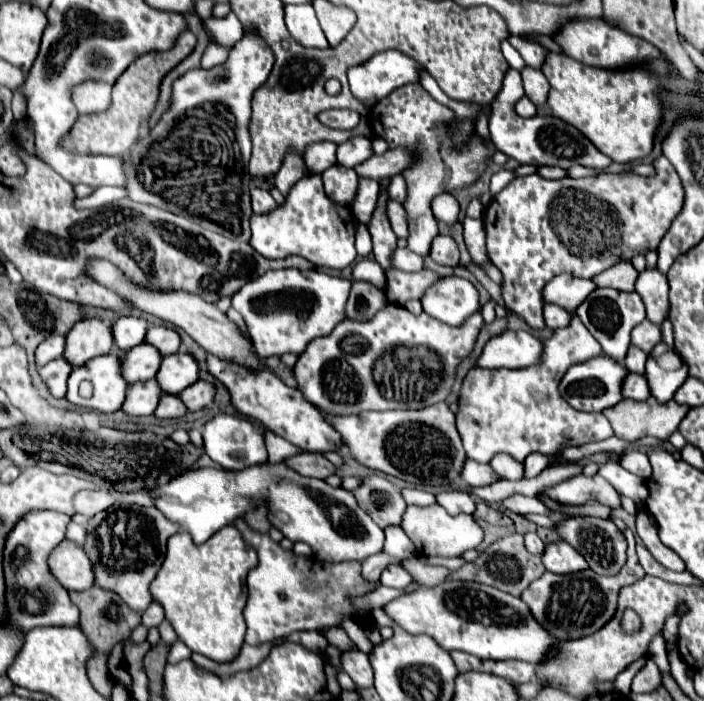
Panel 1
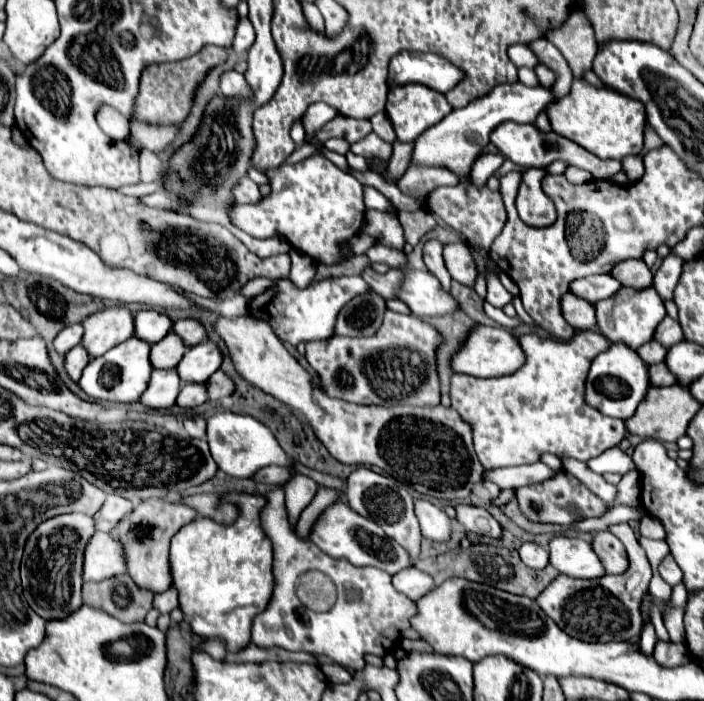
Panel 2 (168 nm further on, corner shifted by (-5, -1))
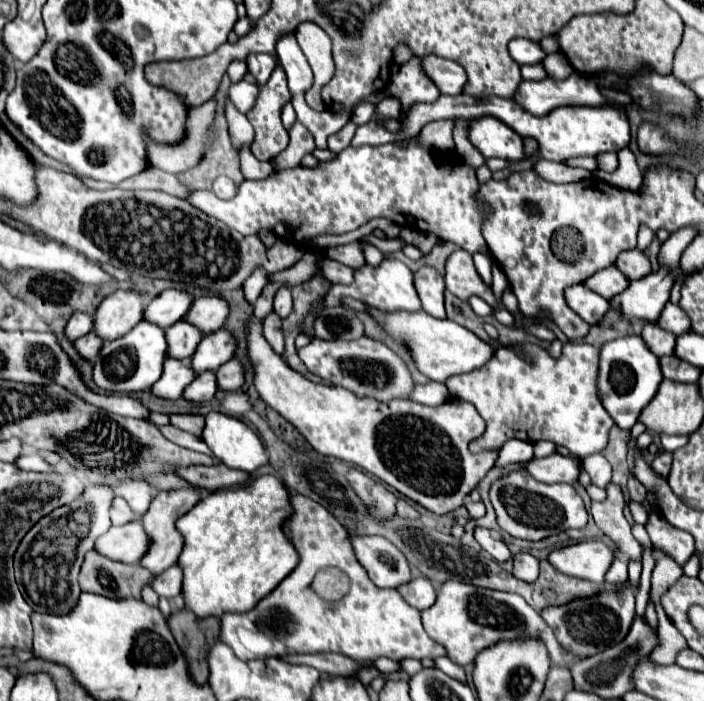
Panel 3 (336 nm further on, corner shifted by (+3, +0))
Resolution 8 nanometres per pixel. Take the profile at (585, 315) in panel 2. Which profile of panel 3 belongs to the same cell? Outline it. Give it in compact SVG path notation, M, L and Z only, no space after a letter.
M576 284L576 286L570 286L566 288L564 292L566 296L566 304L590 326L598 324L598 320L608 312L610 304L606 298L594 294L592 290L588 290L586 286L582 284Z

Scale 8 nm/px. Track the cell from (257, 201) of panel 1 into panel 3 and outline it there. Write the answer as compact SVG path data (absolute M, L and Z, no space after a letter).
M218 176L216 180L214 180L214 194L218 196L218 198L222 198L222 200L230 200L230 198L234 198L236 194L238 194L238 186L236 186L236 182L232 180L232 178L228 178L228 176Z

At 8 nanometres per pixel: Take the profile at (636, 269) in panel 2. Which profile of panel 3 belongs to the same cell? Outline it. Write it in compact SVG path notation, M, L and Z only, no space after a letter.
M638 248L622 252L616 260L616 266L624 276L628 276L628 280L640 280L642 276L650 274L650 262Z

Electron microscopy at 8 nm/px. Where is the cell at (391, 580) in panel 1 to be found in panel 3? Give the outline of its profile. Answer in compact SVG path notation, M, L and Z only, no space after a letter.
M412 578L410 584L402 584L402 588L396 588L400 596L414 608L424 610L434 604L436 600L436 590L426 578Z

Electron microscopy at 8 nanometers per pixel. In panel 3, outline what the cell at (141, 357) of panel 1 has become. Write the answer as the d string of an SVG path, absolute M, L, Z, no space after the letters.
M176 322L174 326L166 328L166 356L168 358L188 358L194 354L198 342L200 342L200 332L188 324L188 322Z

